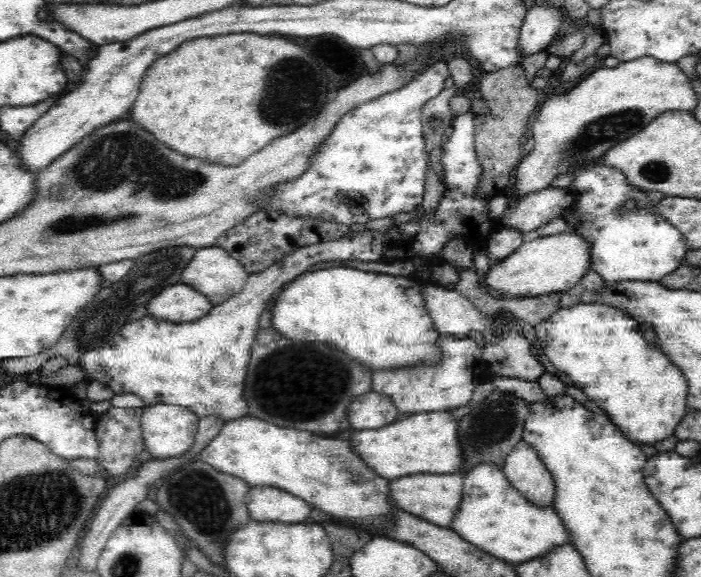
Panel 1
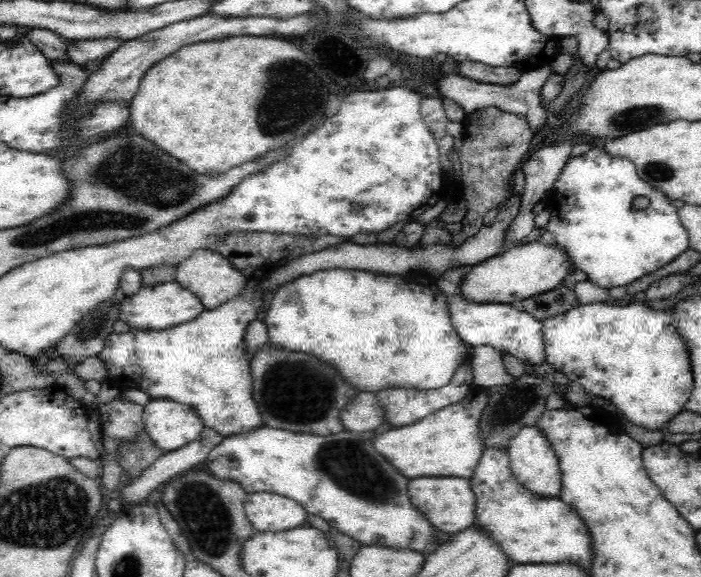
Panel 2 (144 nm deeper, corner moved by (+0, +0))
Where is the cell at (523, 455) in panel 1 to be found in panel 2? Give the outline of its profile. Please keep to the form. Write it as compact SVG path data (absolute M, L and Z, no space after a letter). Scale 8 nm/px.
M534 426L520 430L520 434L510 442L508 448L508 460L510 460L510 470L514 478L532 494L538 494L540 498L560 498L562 494L562 474L560 474L560 464L558 458L544 438L544 434Z

